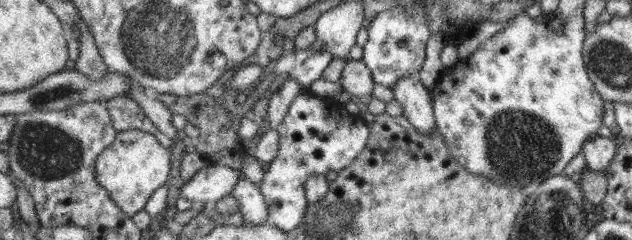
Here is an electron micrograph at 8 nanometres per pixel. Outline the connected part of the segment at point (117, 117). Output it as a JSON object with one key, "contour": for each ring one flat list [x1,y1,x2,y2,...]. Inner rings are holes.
{"contour":[[126,95,114,97,106,107,116,131,140,129,154,134,157,130,142,108]]}

